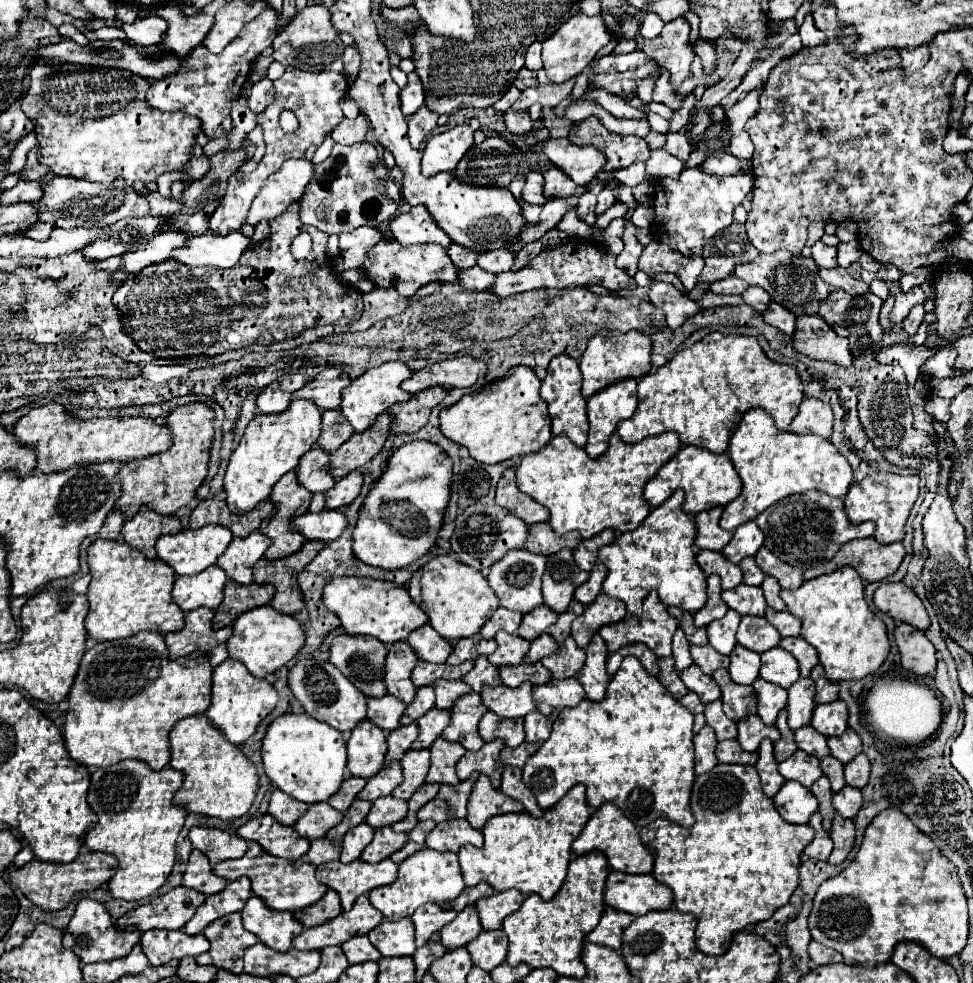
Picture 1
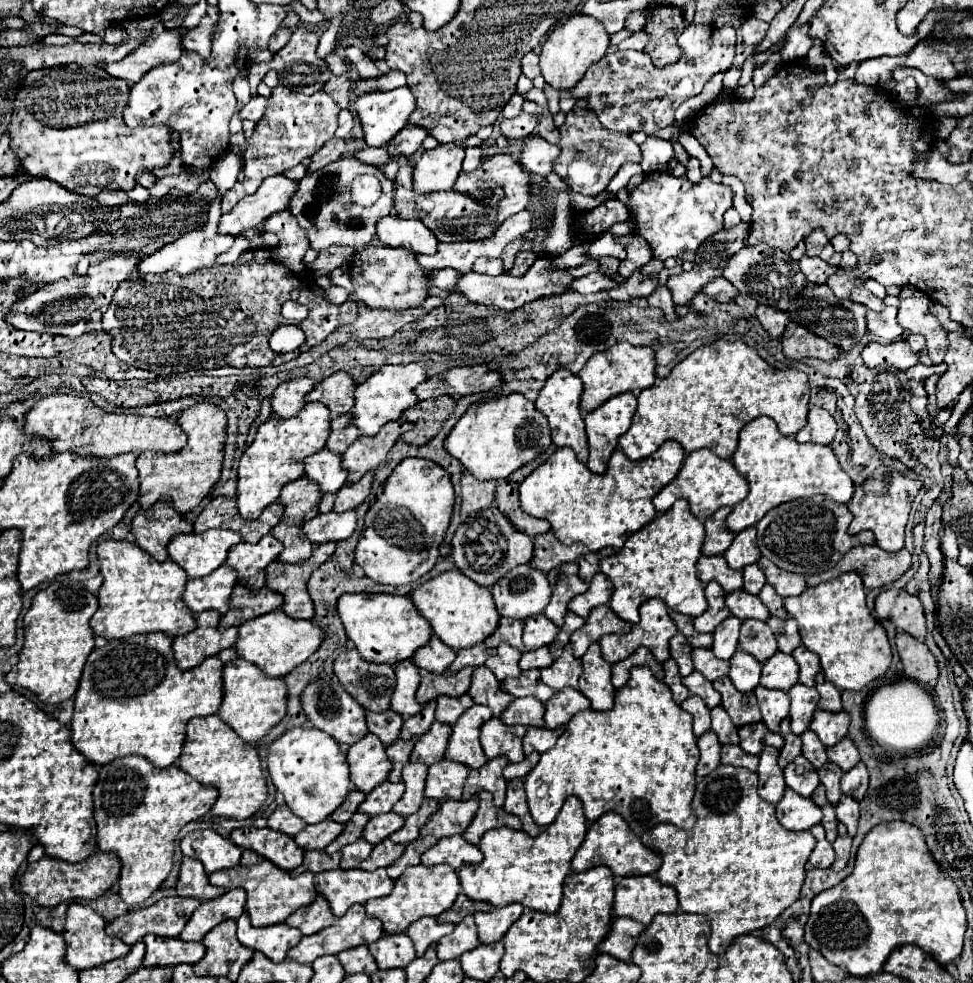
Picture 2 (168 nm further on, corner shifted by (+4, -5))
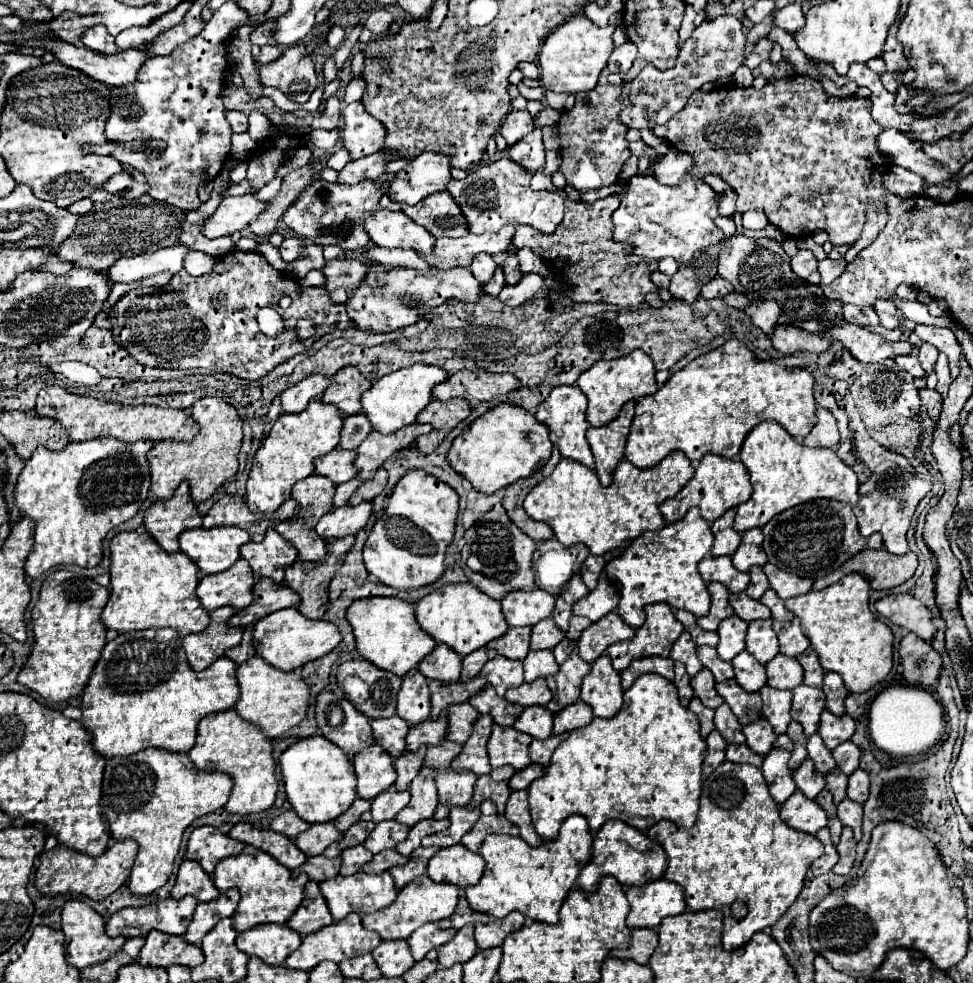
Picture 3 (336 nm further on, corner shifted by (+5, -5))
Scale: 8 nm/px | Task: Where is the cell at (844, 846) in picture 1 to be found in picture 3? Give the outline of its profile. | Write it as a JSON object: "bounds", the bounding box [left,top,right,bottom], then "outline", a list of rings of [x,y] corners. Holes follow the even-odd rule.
{"bounds":[832,827,856,875],"outline":[[[844,827],[844,831],[842,831],[838,853],[840,853],[840,861],[832,871],[836,875],[848,875],[854,865],[854,859],[856,859],[856,841],[852,837],[852,829],[848,829],[848,827]]]}

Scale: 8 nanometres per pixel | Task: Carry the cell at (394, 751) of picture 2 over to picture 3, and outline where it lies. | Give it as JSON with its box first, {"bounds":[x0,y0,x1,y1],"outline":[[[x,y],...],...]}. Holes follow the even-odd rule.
{"bounds":[392,749,424,791],"outline":[[[424,749],[416,751],[416,753],[410,753],[406,751],[404,755],[400,755],[396,761],[394,761],[394,767],[396,767],[396,773],[398,773],[398,779],[396,783],[392,785],[394,791],[406,791],[410,781],[418,775],[418,771],[422,769],[424,765]]]}

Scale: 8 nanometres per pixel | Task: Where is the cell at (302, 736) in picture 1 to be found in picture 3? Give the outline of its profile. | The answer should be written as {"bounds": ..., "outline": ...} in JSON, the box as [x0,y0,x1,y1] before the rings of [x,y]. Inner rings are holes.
{"bounds":[280,735,356,823],"outline":[[[314,735],[290,745],[280,757],[286,795],[300,819],[306,823],[328,823],[348,811],[356,799],[356,773],[352,759],[326,737]]]}

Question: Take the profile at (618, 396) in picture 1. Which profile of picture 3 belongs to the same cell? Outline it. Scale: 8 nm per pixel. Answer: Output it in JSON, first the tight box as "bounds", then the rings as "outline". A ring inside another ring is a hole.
{"bounds":[586,403,634,487],"outline":[[[626,403],[620,415],[604,427],[590,427],[586,439],[596,459],[596,475],[600,483],[608,487],[618,463],[624,459],[624,445],[634,419],[634,403]]]}

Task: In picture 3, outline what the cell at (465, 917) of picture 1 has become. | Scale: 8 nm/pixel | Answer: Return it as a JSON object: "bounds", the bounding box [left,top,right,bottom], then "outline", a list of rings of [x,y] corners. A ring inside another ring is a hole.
{"bounds":[438,925,478,967],"outline":[[[466,925],[460,929],[452,941],[442,945],[438,949],[438,963],[440,967],[452,967],[456,963],[466,963],[472,959],[478,951],[478,945],[474,941],[474,925]]]}

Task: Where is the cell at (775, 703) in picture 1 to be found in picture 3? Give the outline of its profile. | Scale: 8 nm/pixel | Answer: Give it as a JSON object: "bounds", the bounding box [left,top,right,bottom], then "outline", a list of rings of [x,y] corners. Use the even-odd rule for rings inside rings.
{"bounds":[760,685,792,735],"outline":[[[764,685],[760,689],[760,697],[764,701],[764,707],[762,707],[762,713],[764,717],[772,723],[774,731],[780,735],[780,733],[786,733],[786,727],[788,723],[792,721],[790,717],[790,707],[792,707],[792,691],[776,691],[768,685]]]}

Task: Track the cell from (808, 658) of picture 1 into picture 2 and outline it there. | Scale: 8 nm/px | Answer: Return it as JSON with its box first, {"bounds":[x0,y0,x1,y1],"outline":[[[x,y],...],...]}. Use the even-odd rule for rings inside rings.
{"bounds":[793,645,819,687],"outline":[[[799,645],[793,653],[795,661],[799,663],[799,683],[805,683],[809,687],[815,685],[815,673],[819,671],[819,657],[815,653],[811,653],[809,649],[805,649],[803,645]]]}

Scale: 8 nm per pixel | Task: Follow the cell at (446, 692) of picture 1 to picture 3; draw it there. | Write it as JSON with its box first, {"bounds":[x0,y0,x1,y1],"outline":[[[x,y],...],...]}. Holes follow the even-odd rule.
{"bounds":[446,703,478,745],"outline":[[[470,703],[452,705],[448,709],[448,735],[446,737],[460,745],[468,741],[472,733],[472,725],[476,723],[476,717],[478,717],[478,711]]]}

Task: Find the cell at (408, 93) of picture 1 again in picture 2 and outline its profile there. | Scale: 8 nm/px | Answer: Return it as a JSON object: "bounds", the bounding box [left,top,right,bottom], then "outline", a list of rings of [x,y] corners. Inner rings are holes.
{"bounds":[355,85,415,147],"outline":[[[407,85],[389,93],[365,93],[355,101],[369,147],[381,147],[391,141],[407,125],[413,109],[415,97]]]}

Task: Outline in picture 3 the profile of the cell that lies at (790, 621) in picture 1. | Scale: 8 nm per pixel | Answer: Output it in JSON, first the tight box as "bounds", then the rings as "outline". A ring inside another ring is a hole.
{"bounds":[774,617,810,655],"outline":[[[794,617],[790,623],[784,621],[774,621],[774,631],[780,639],[780,653],[784,655],[800,655],[810,647],[810,639],[802,633],[800,629],[800,619]]]}

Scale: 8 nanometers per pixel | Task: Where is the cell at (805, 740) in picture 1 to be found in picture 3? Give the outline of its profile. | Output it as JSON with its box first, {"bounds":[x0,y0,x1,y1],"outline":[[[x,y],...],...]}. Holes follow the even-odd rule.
{"bounds":[808,733,836,773],"outline":[[[814,733],[810,739],[808,739],[808,757],[816,763],[816,769],[820,773],[830,773],[832,767],[836,767],[836,761],[832,757],[832,751],[824,747],[822,739],[818,733]]]}

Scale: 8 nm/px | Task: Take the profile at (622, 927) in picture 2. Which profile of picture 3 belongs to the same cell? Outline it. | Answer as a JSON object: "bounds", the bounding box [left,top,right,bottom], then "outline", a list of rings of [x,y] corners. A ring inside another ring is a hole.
{"bounds":[622,929,658,965],"outline":[[[634,929],[632,931],[632,945],[622,949],[622,959],[632,959],[640,965],[646,965],[652,953],[656,951],[658,935],[654,929]]]}

